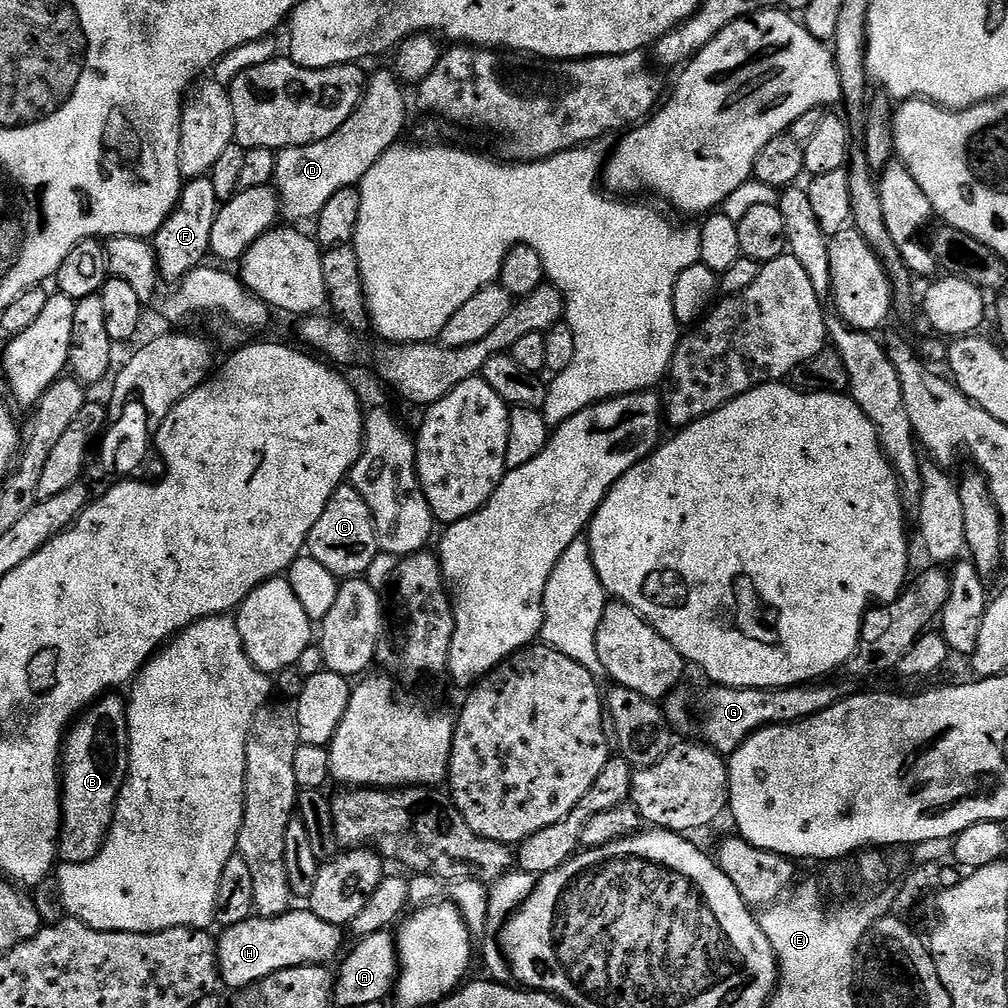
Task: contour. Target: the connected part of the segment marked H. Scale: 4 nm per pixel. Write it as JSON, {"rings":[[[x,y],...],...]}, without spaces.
{"rings":[[[289,910],[274,918],[256,916],[219,933],[221,936],[216,940],[216,966],[223,987],[225,984],[228,988],[247,990],[278,970],[307,964],[327,965],[332,962],[328,960],[335,961],[341,955],[345,947],[345,929],[341,925],[322,922],[322,918],[318,918],[311,910],[296,911]]]}

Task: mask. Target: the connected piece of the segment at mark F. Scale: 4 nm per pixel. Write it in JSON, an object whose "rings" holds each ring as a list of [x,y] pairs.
{"rings":[[[199,176],[181,187],[176,209],[150,240],[156,251],[156,269],[160,272],[161,281],[168,283],[169,280],[169,285],[175,286],[184,275],[205,263],[204,255],[211,253],[211,231],[221,205],[221,200],[214,194],[214,182],[208,176]]]}

